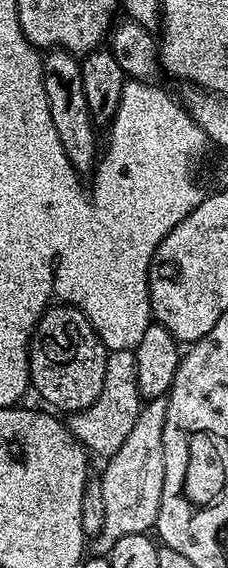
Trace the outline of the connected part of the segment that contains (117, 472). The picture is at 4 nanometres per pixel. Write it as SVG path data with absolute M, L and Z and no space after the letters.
M164 398L142 403L139 418L135 418L135 426L131 426L131 434L127 434L117 453L104 461L105 469L99 481L103 494L103 530L99 537L102 549L112 548L113 543L127 534L148 533L157 523L159 498L163 498L163 418L167 418L167 402Z

